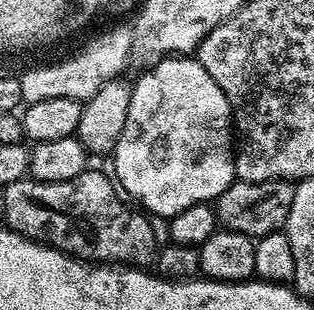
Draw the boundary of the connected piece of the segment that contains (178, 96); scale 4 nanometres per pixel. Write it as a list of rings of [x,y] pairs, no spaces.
[[[169,57],[154,64],[153,67],[147,68],[141,75],[144,76],[132,83],[130,113],[126,113],[126,129],[122,129],[122,137],[118,137],[118,145],[114,152],[114,160],[116,159],[115,182],[122,188],[123,194],[135,200],[145,212],[151,213],[153,216],[160,215],[156,217],[177,215],[182,213],[182,209],[190,209],[190,205],[195,203],[211,204],[236,179],[232,106],[226,101],[226,93],[222,93],[222,89],[218,89],[214,77],[210,77],[210,73],[206,73],[206,69],[196,57]]]

